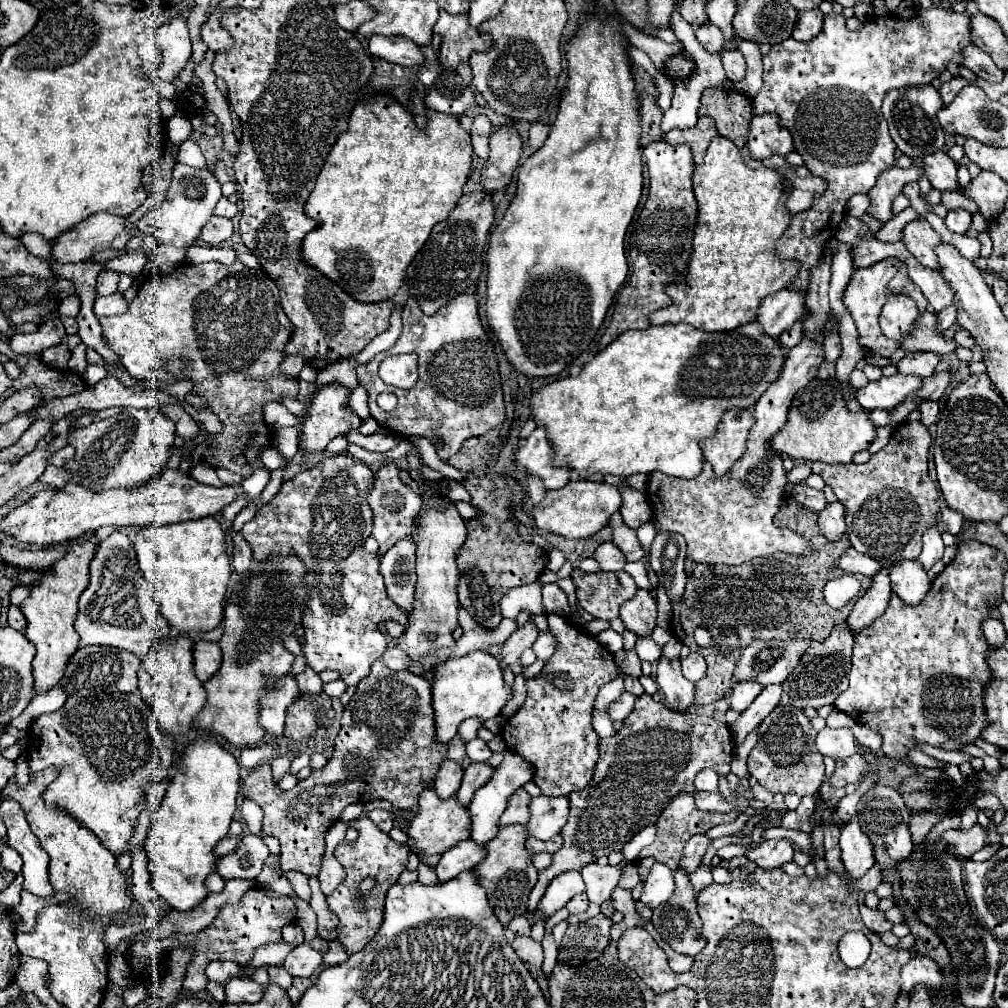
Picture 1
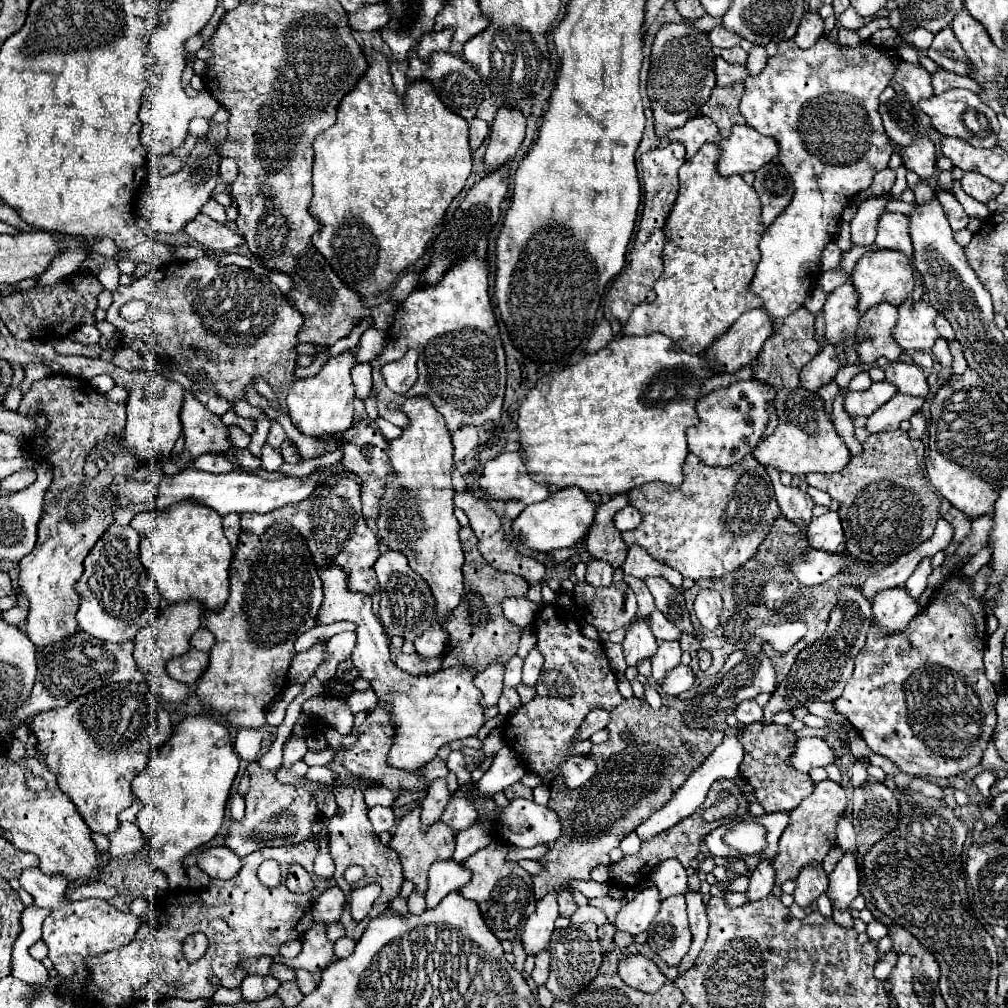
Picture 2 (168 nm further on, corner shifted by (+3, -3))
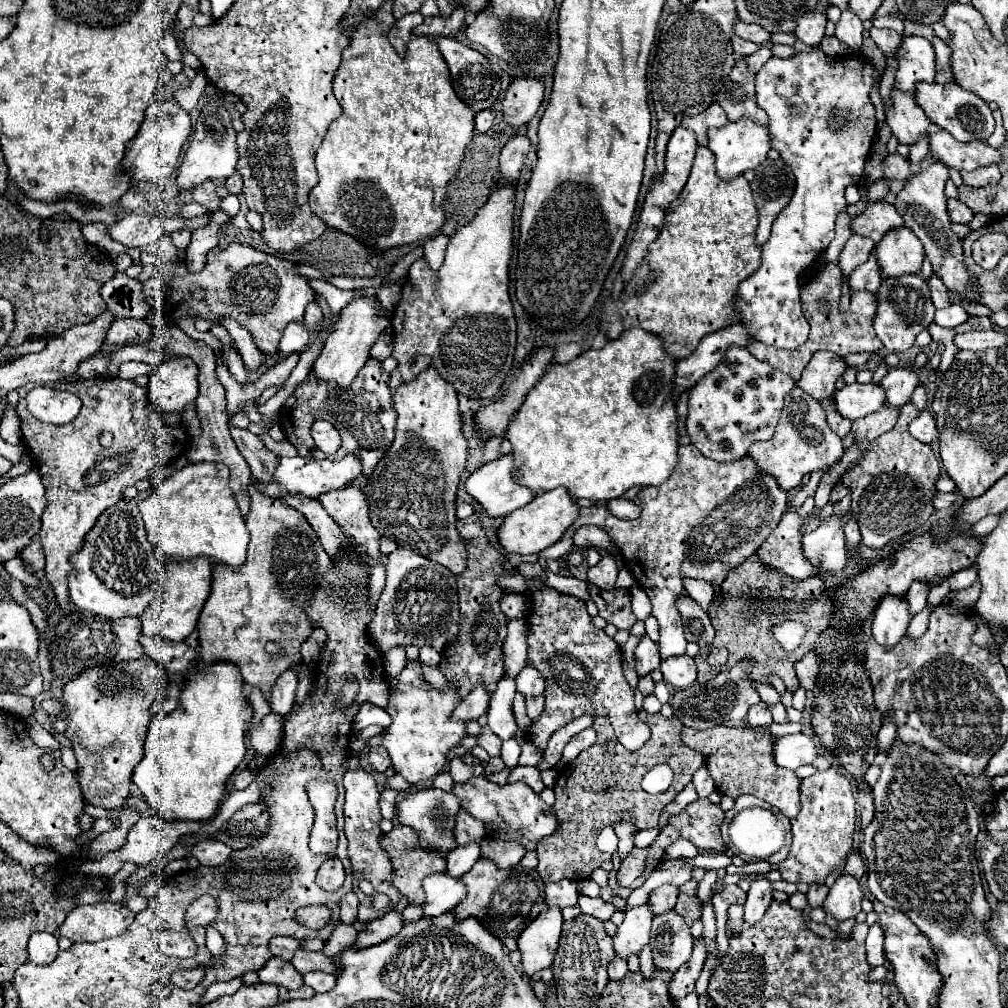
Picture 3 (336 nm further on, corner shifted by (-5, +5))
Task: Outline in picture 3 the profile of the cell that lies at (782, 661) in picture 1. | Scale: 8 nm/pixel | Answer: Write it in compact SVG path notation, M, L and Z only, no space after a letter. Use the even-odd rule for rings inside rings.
M745 658L745 660L739 660L737 664L729 666L727 670L719 672L715 678L711 678L705 684L695 682L693 686L679 690L673 696L673 710L679 716L679 720L685 726L695 728L695 730L709 730L713 726L727 724L731 720L743 720L747 716L747 708L761 700L753 680L749 678L749 672L753 666L755 666L755 660Z

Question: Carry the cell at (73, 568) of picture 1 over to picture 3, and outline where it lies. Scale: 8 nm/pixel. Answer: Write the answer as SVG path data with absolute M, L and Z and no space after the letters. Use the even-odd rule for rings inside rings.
M99 376L89 380L79 378L73 382L55 382L55 388L73 392L83 402L79 416L63 426L45 424L27 410L25 396L35 386L37 384L29 382L19 388L19 418L23 440L33 452L49 502L39 530L45 554L45 578L55 592L59 610L67 616L75 610L67 588L67 576L73 570L71 556L81 550L87 532L109 506L123 498L127 486L135 486L135 482L149 478L159 468L185 454L189 436L179 416L163 418L161 414L155 414L151 406L147 406L147 390L137 386L133 380ZM101 432L113 434L111 448L99 444Z

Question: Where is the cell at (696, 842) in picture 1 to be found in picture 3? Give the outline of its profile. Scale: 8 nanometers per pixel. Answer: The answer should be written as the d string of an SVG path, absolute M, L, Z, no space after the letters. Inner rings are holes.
M663 884L655 892L651 892L649 902L651 902L655 914L663 914L663 912L671 910L675 906L675 902L677 902L677 894L679 894L677 884Z

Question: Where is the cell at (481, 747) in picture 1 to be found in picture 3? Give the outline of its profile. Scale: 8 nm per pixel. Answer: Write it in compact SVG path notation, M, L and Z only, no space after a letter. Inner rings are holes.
M455 756L449 762L449 772L451 772L451 776L453 776L455 782L465 782L465 780L469 780L473 776L483 774L483 766L481 764L477 764L477 766L475 764L467 764L463 760L463 756Z

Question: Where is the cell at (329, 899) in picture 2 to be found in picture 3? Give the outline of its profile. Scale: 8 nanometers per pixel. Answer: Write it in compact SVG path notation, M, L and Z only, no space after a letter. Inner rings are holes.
M349 892L343 896L343 900L339 902L339 916L345 924L353 924L357 920L357 896L355 892Z

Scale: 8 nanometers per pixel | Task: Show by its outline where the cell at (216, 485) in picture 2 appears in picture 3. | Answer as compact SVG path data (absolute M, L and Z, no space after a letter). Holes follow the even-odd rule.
M295 456L295 458L279 458L279 464L277 464L271 480L269 482L253 480L253 486L269 498L283 498L283 496L295 496L295 494L301 494L307 498L317 498L323 492L339 490L339 488L347 486L359 474L361 474L361 462L355 456L345 456L341 462Z

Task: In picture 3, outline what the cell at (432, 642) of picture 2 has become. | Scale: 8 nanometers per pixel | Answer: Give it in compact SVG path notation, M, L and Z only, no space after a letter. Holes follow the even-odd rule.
M425 644L421 648L421 652L419 652L419 660L423 664L429 664L429 666L437 666L439 664L439 658L441 658L441 654L433 646L429 646L429 644Z

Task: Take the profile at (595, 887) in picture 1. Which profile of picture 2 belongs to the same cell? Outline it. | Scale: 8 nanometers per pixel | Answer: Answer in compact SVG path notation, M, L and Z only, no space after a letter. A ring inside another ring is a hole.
M635 831L627 835L622 841L619 848L625 855L635 854L641 846L641 840L638 838Z

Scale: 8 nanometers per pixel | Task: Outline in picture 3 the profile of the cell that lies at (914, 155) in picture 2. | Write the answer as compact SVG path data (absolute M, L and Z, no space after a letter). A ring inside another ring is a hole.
M897 90L891 92L891 98L885 104L887 124L893 130L893 136L899 144L913 146L921 134L929 134L931 120L923 112L923 108L911 98L911 94L899 94Z

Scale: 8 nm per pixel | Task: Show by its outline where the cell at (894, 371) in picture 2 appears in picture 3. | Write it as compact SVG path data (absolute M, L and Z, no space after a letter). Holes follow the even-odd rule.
M909 364L891 368L881 380L881 386L885 386L887 390L887 406L903 406L909 402L913 390L919 386L919 372Z

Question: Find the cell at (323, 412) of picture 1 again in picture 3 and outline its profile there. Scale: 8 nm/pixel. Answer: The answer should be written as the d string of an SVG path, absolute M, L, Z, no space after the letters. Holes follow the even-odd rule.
M357 298L349 306L341 310L341 318L335 324L335 330L325 340L325 346L315 360L311 374L319 380L333 380L339 388L349 388L359 370L369 360L369 350L375 344L375 340L381 336L381 332L389 326L389 318L385 318L381 312L375 310L375 298Z

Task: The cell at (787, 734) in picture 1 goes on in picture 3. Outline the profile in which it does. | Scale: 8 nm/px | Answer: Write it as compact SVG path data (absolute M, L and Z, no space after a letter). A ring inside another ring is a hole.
M683 726L681 740L685 746L699 750L705 756L705 764L709 766L715 786L721 794L729 794L735 798L741 794L753 794L761 800L767 800L771 806L781 810L787 818L793 818L795 814L799 814L801 778L793 770L787 770L775 764L775 758L773 758L775 736L769 732L769 728L715 726L711 730L699 732Z

